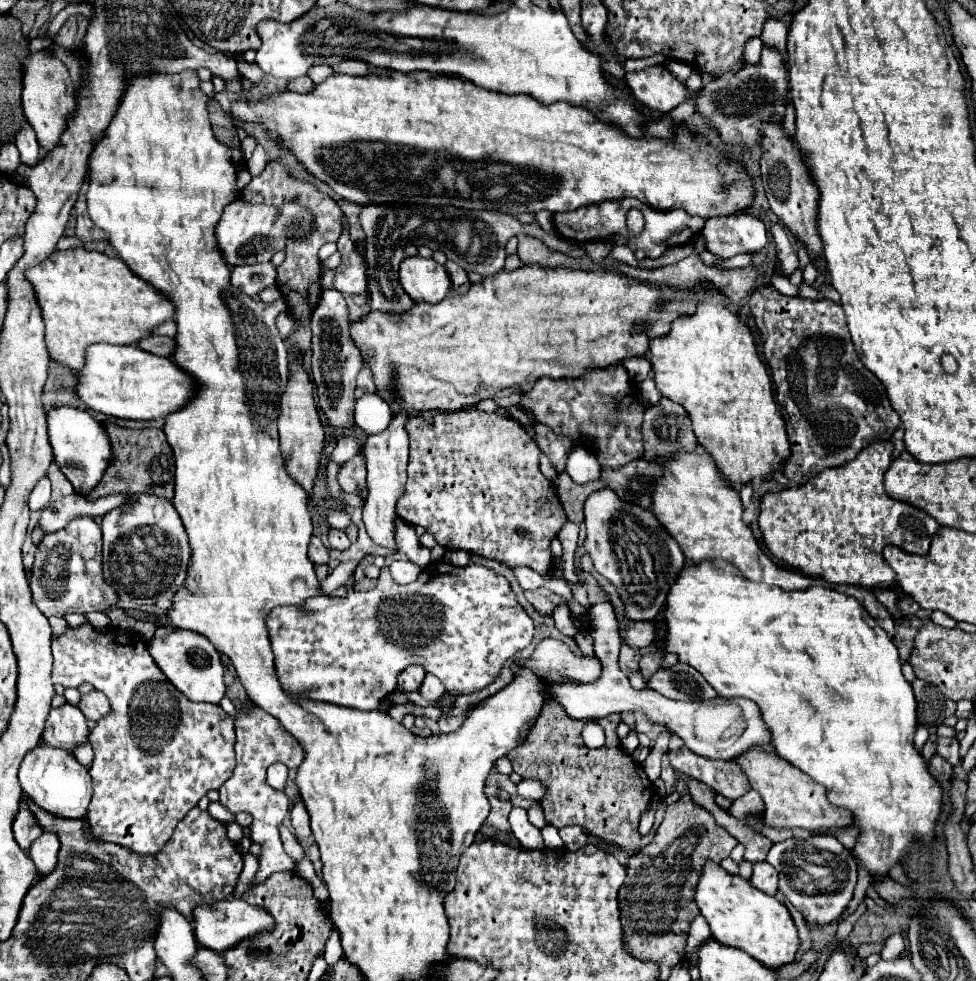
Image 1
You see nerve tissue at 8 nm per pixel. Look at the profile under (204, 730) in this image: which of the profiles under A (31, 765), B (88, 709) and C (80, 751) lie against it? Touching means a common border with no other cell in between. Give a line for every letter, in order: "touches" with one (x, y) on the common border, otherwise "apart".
A: touches (92, 792)
B: touches (108, 703)
C: touches (92, 751)

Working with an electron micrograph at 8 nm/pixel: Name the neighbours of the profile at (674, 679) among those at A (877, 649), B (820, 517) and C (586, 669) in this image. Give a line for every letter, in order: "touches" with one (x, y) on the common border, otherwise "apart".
A: touches (702, 676)
B: apart
C: apart

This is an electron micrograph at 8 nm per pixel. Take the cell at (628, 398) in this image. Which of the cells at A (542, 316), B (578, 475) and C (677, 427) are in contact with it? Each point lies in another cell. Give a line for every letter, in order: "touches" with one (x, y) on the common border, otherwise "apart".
A: touches (570, 378)
B: touches (596, 458)
C: touches (639, 431)

